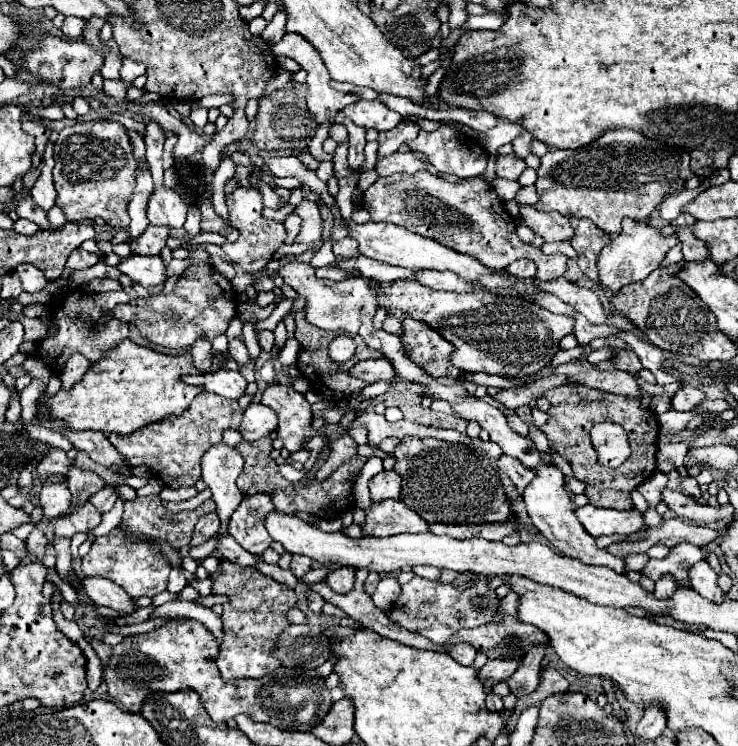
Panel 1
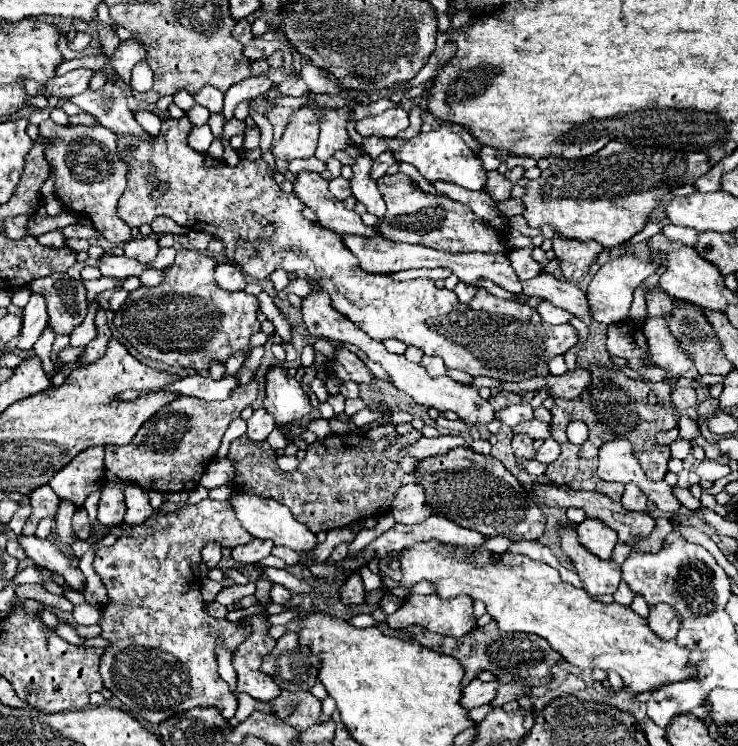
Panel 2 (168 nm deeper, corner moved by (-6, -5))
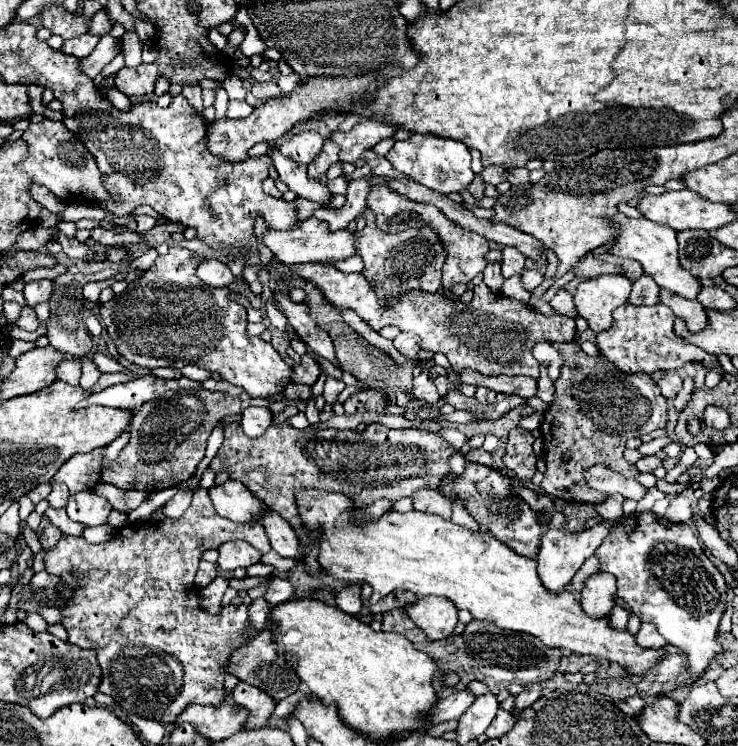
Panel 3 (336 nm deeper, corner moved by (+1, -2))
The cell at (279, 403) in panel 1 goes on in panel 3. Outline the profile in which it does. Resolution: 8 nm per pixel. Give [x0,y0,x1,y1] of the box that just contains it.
[99,245,291,397]

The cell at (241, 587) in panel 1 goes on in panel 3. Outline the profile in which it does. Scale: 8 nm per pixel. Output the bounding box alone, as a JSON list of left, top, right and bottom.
[233,681,277,729]

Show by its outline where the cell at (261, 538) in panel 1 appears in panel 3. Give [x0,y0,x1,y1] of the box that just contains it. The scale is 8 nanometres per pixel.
[219,541,261,571]

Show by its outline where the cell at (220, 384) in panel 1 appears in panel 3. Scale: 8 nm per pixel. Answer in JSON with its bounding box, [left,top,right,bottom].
[87,375,201,411]

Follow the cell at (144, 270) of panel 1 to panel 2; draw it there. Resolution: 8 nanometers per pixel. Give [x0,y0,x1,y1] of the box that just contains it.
[98,252,146,280]

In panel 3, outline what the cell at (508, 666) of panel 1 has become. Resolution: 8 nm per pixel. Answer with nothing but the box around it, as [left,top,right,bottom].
[435,687,475,725]

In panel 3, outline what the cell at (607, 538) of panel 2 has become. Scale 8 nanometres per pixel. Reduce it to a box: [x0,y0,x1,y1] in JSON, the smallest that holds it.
[537,515,627,593]

